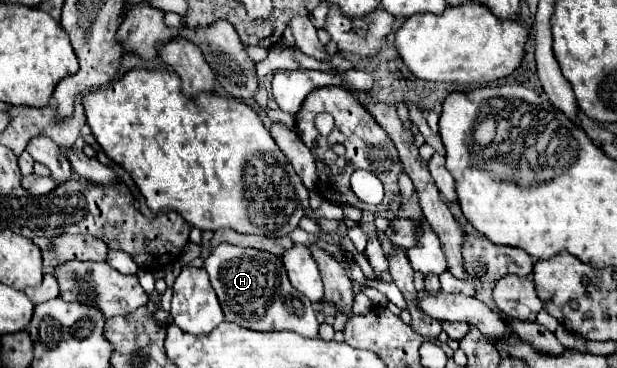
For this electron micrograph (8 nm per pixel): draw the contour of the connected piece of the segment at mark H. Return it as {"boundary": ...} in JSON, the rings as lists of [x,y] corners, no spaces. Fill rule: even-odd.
{"boundary":[[[220,243],[210,257],[204,259],[204,269],[210,275],[226,321],[252,331],[294,331],[302,337],[318,337],[318,321],[312,303],[290,285],[280,257],[268,251]]]}

